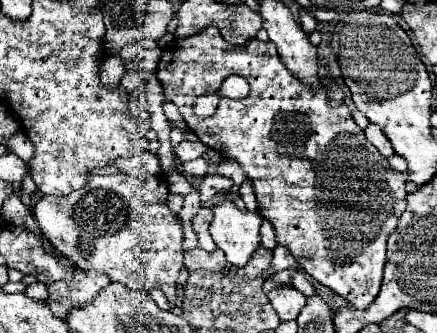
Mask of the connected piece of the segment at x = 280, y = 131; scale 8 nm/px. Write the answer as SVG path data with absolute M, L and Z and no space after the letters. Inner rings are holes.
M207 26L191 38L175 38L171 44L167 44L163 58L159 60L157 78L163 86L165 98L179 108L183 120L199 136L199 140L243 166L255 188L259 214L273 224L277 242L289 248L299 268L347 298L355 308L367 308L379 294L387 238L395 232L399 216L405 210L407 186L401 172L391 170L389 162L373 144L367 142L365 132L355 124L349 106L331 106L323 86L311 90L295 74L291 74L283 64L283 58L277 54L273 42L263 44L253 38L243 46L235 46L223 40L217 26ZM259 46L267 46L269 52L259 54ZM229 74L247 78L251 86L249 96L243 100L219 98L219 106L213 116L195 116L195 100L203 94L217 92L219 82L223 82L223 78Z

